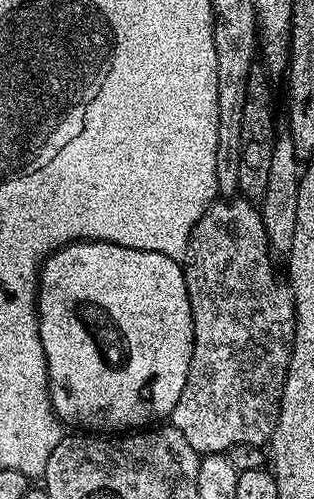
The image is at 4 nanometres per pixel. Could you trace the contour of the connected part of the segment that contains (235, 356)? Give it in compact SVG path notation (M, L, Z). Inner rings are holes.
M223 197L212 203L187 242L181 266L195 326L193 357L185 389L177 397L169 423L200 456L225 453L233 445L258 447L266 444L275 432L295 340L295 298L290 282L279 280L271 259L272 249L267 243L259 207L242 197Z

